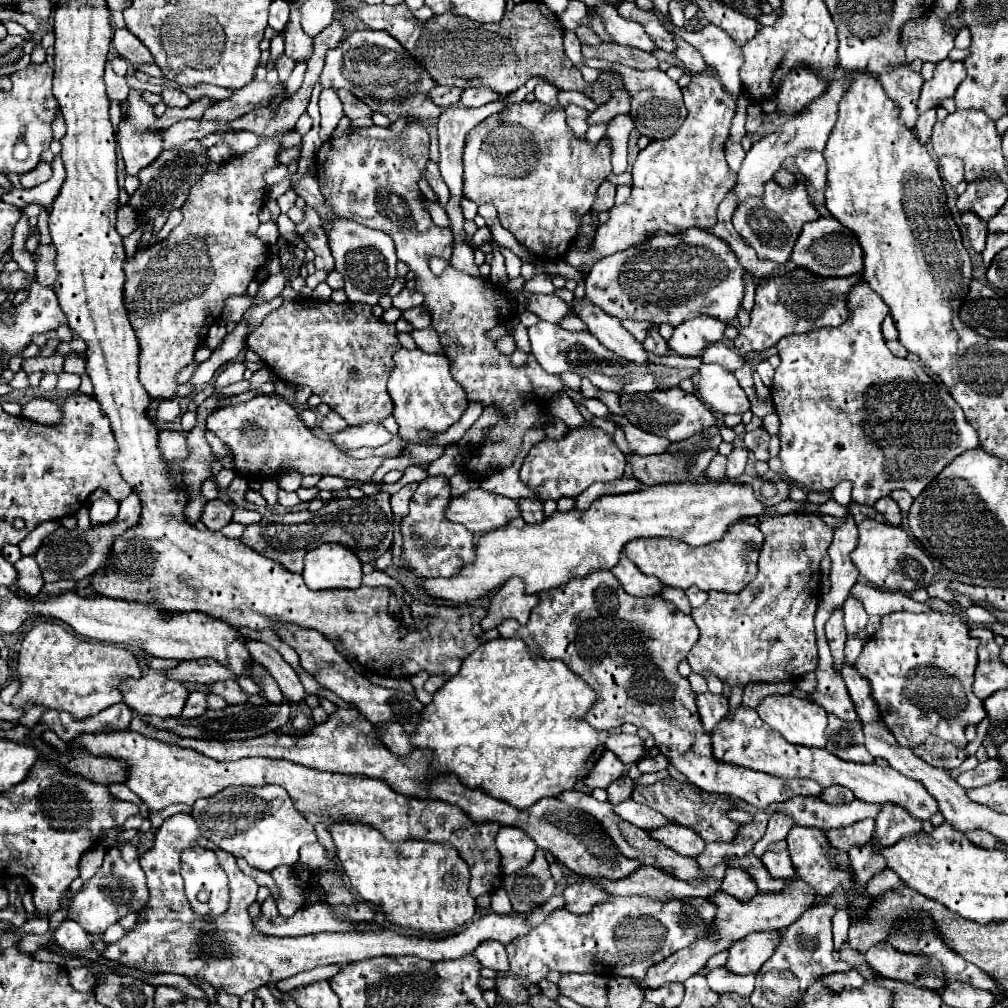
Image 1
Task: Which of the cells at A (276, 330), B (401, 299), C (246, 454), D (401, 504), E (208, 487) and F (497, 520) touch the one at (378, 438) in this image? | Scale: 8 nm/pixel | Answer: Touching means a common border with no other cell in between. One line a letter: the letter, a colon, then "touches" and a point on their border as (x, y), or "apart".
A: touches (365, 422)
B: apart
C: touches (334, 443)
D: apart
E: apart
F: apart

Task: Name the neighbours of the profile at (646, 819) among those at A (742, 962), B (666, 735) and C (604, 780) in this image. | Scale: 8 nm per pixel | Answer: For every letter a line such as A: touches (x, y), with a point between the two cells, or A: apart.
A: apart
B: apart
C: apart

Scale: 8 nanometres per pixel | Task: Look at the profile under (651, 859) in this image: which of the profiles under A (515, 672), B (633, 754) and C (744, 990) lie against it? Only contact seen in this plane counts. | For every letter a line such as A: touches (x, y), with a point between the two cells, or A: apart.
A: touches (564, 791)
B: apart
C: apart

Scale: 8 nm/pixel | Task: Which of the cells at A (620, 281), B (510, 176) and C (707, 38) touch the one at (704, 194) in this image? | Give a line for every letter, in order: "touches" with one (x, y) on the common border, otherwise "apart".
A: touches (645, 240)
B: touches (566, 251)
C: touches (722, 83)

